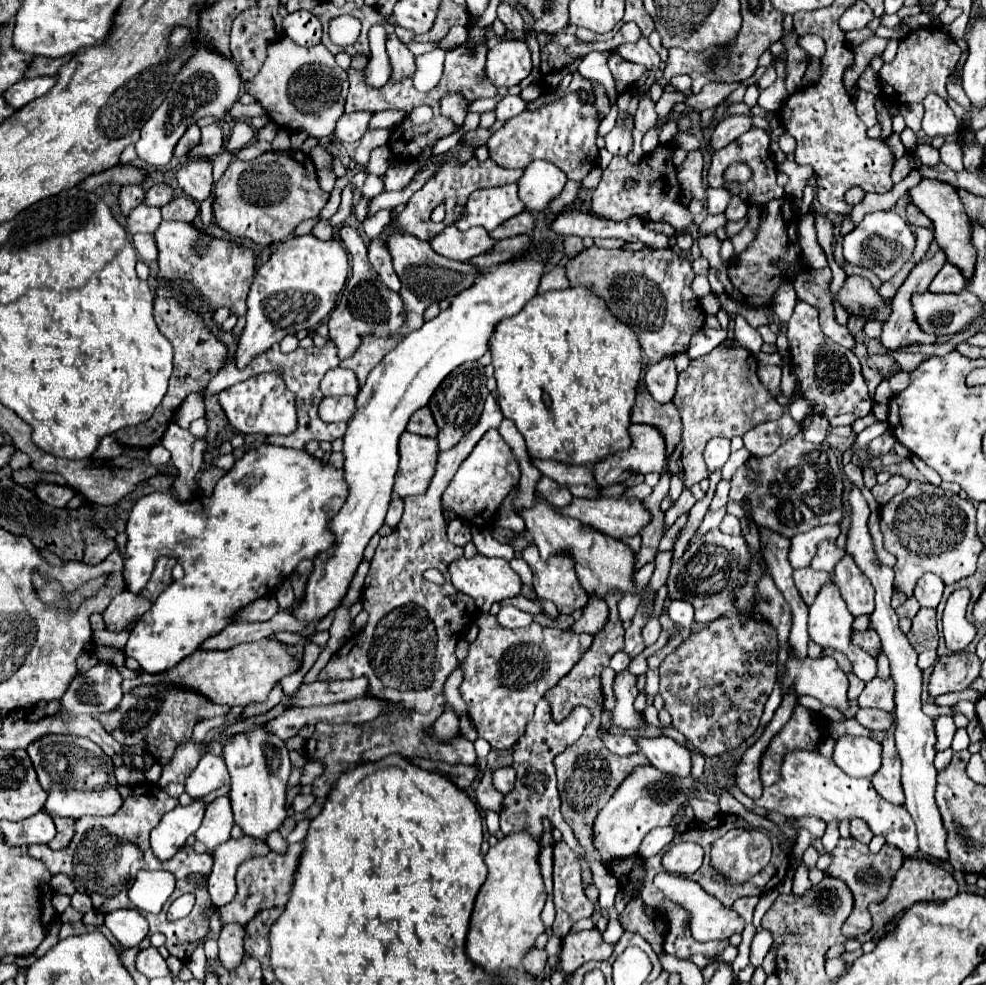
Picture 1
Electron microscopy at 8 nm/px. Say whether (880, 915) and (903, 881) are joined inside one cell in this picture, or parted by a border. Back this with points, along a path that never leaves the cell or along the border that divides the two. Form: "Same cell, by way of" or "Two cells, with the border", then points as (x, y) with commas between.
Same cell, by way of (893, 899)

